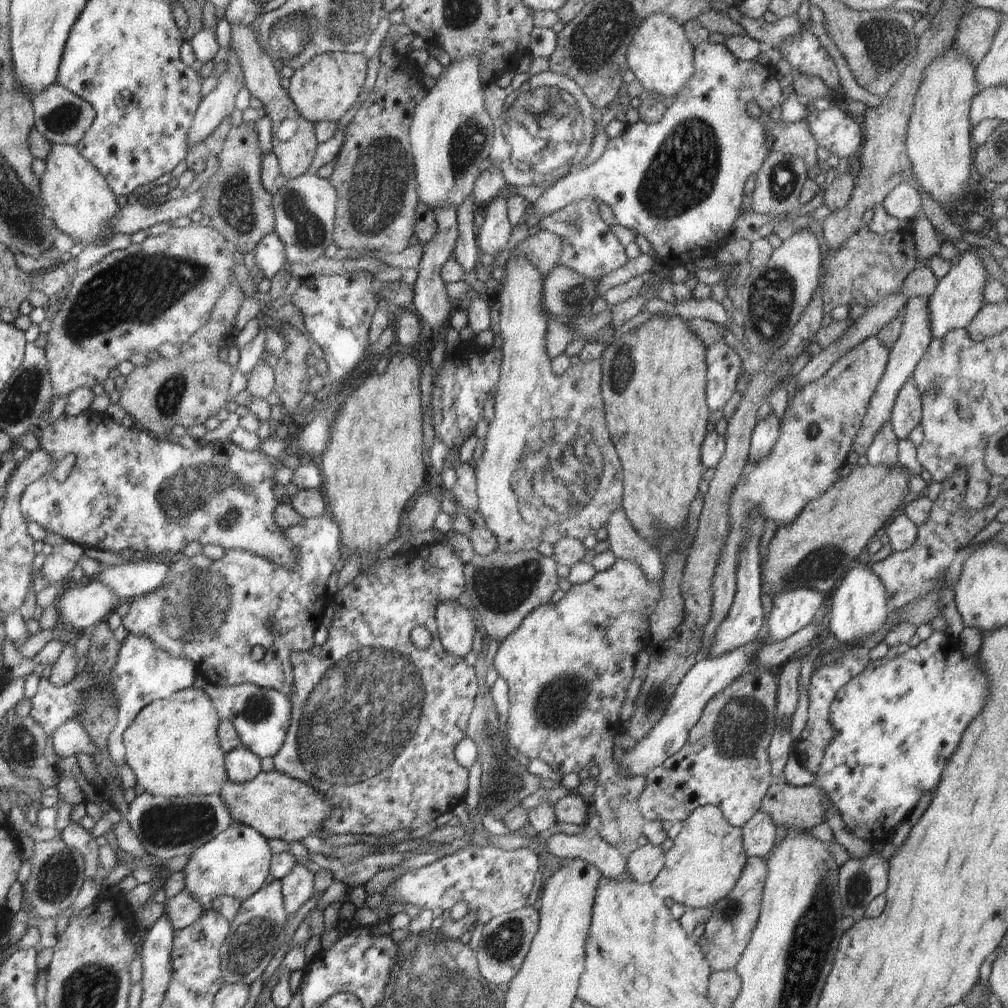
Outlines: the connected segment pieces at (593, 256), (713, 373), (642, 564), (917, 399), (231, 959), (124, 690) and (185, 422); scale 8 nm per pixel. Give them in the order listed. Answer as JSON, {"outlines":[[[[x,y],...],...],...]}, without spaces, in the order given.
{"outlines":[[[[581,199],[566,205],[540,220],[539,228],[560,236],[562,254],[559,266],[566,266],[590,280],[599,278],[618,270],[629,261],[624,253],[625,246],[620,243],[610,226],[602,220],[598,211],[598,202],[593,199]]],[[[725,340],[706,349],[706,405],[710,411],[720,410],[736,392],[742,368],[738,352]]],[[[623,509],[616,510],[607,522],[610,552],[620,560],[630,560],[644,570],[647,582],[661,582],[663,577],[662,557],[655,547],[648,546],[648,542],[636,532],[636,529],[625,515]]],[[[910,377],[899,390],[890,416],[891,427],[899,440],[908,439],[912,430],[921,424],[923,409],[924,399]]],[[[280,880],[260,888],[241,907],[232,920],[230,930],[220,947],[220,970],[226,984],[252,984],[268,966],[277,949],[286,941],[285,925],[288,916],[284,908]]],[[[129,634],[118,651],[116,668],[113,668],[110,680],[105,684],[112,688],[118,710],[116,726],[108,738],[108,753],[117,757],[119,763],[124,763],[124,730],[132,724],[138,713],[155,700],[166,699],[172,693],[197,685],[198,677],[198,668],[192,660],[184,656],[170,656],[146,636]]],[[[230,274],[230,284],[216,300],[208,322],[198,332],[194,332],[188,342],[178,346],[178,355],[174,358],[160,357],[157,361],[148,361],[144,366],[135,366],[126,376],[118,404],[137,426],[149,433],[168,434],[173,426],[190,428],[204,424],[210,416],[215,416],[221,408],[225,408],[234,368],[220,361],[219,342],[233,331],[232,320],[246,298],[235,274]]]]}

